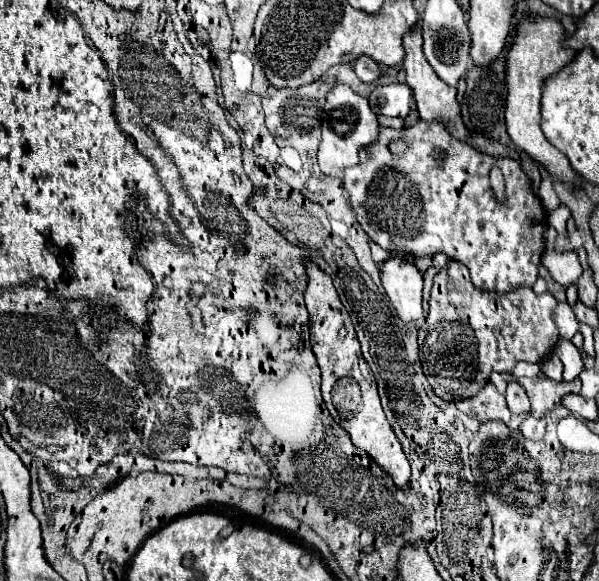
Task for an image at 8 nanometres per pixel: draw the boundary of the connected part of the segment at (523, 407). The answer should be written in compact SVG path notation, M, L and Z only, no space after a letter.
M515 380L509 382L505 398L507 398L507 406L513 414L527 414L529 412L529 400L527 400L527 394L523 392L523 386L519 382L515 382Z

